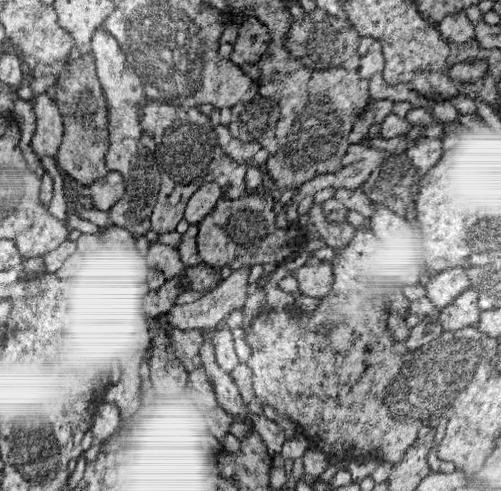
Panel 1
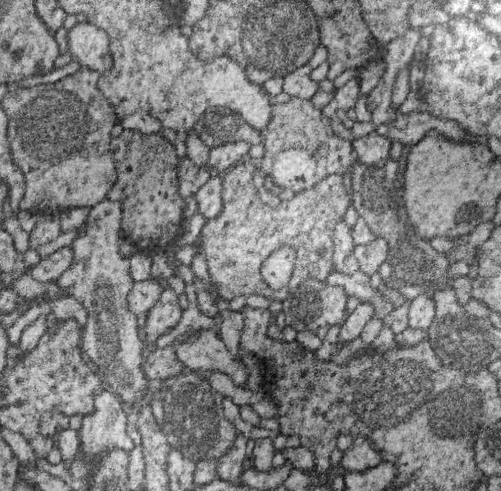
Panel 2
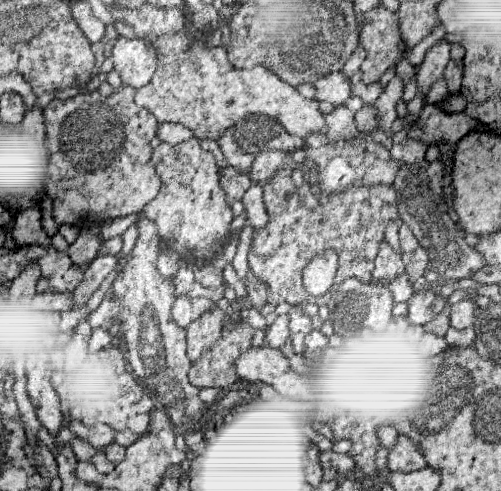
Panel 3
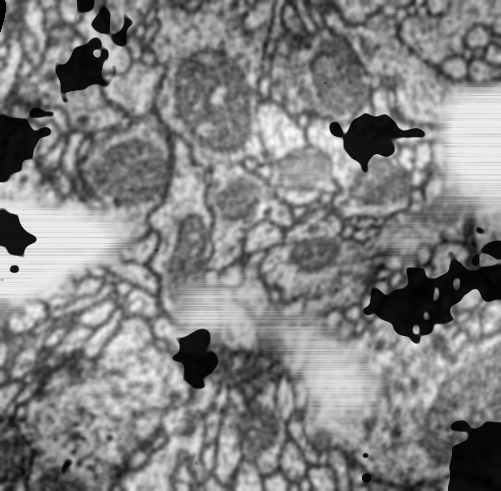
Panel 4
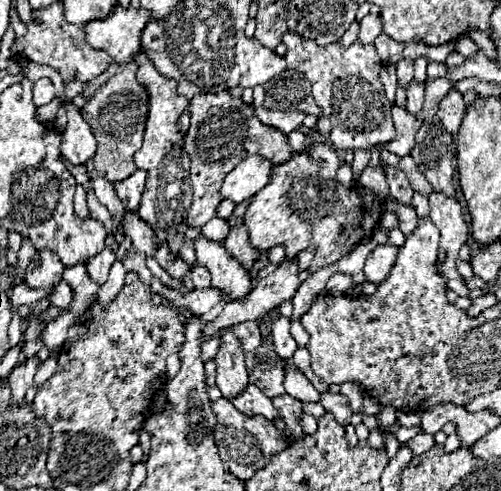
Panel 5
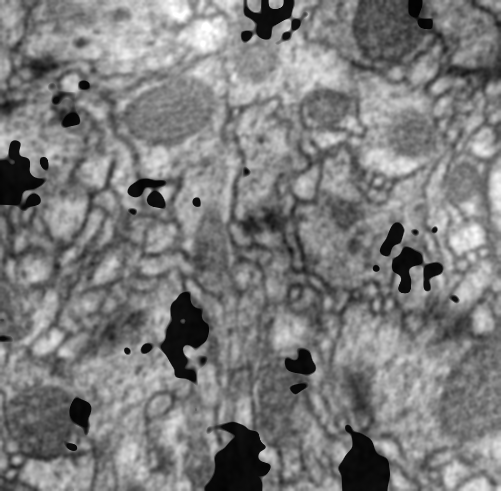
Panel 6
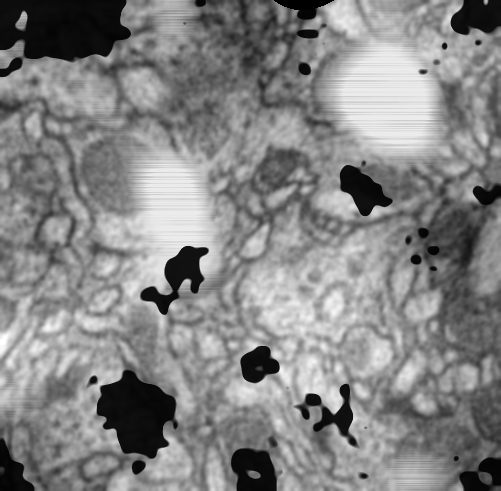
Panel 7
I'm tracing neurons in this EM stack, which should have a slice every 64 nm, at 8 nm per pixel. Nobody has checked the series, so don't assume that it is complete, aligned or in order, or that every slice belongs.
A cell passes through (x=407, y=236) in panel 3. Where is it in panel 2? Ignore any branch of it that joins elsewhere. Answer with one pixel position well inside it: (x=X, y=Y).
(x=362, y=236)

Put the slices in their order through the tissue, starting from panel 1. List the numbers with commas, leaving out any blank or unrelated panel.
1, 5, 4, 6, 7, 2, 3

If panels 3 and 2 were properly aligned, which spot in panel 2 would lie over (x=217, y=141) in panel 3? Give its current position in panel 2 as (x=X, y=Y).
(x=179, y=133)

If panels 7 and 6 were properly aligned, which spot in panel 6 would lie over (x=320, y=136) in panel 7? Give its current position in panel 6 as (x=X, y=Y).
(x=370, y=84)

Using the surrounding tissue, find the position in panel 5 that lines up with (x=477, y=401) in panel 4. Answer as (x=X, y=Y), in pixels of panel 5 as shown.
(x=497, y=340)

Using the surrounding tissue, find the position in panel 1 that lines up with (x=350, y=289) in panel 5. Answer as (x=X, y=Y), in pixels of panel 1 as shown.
(x=293, y=307)

